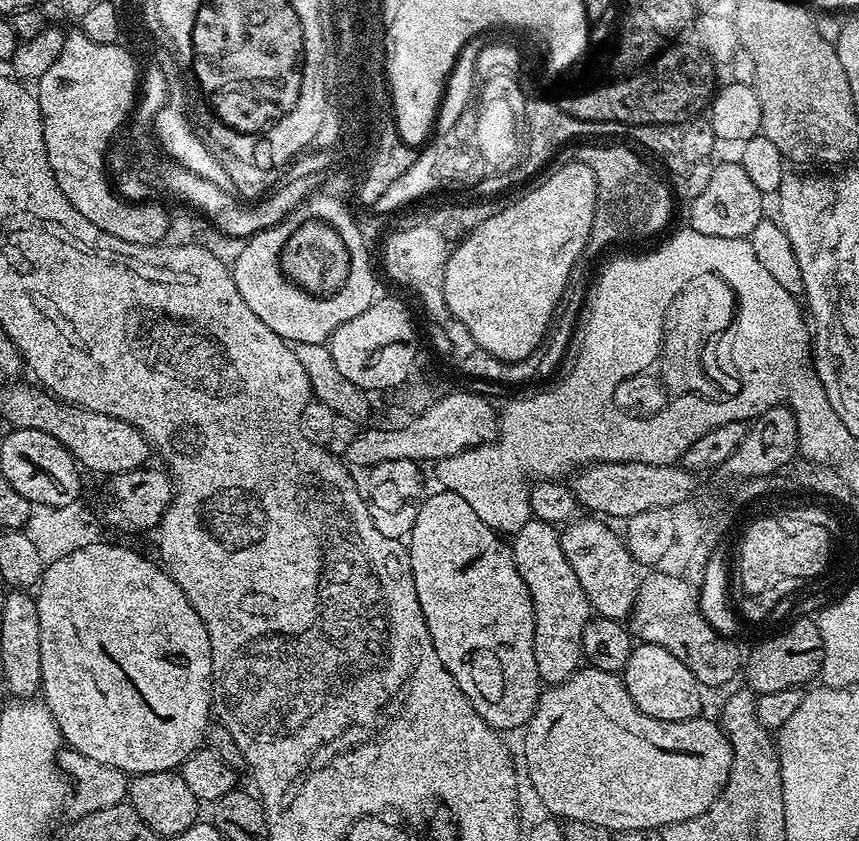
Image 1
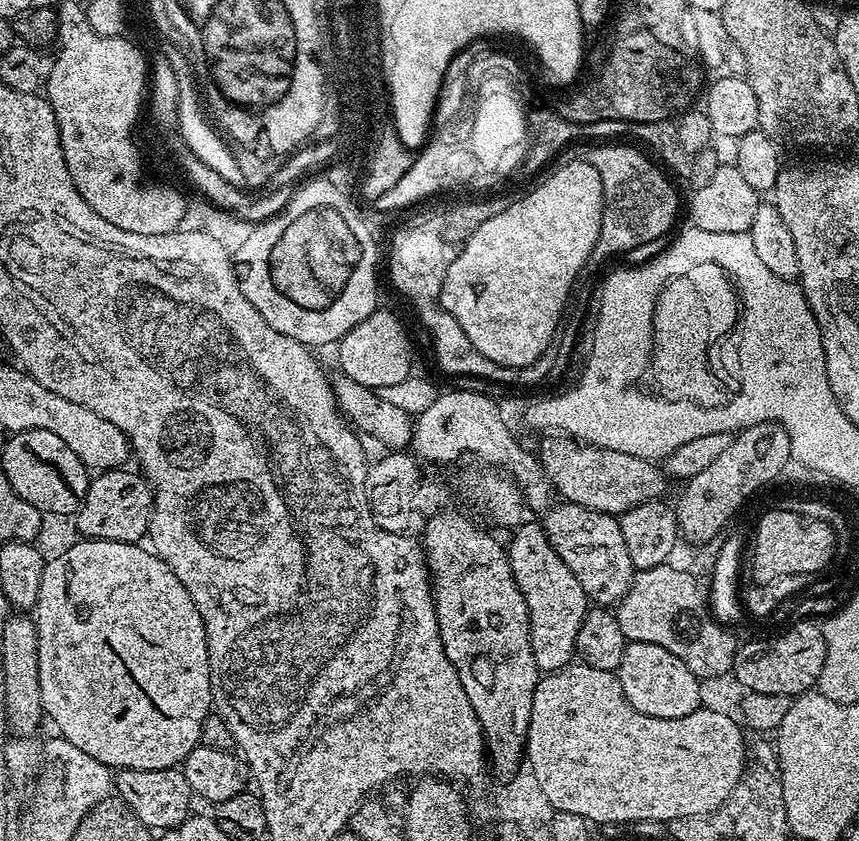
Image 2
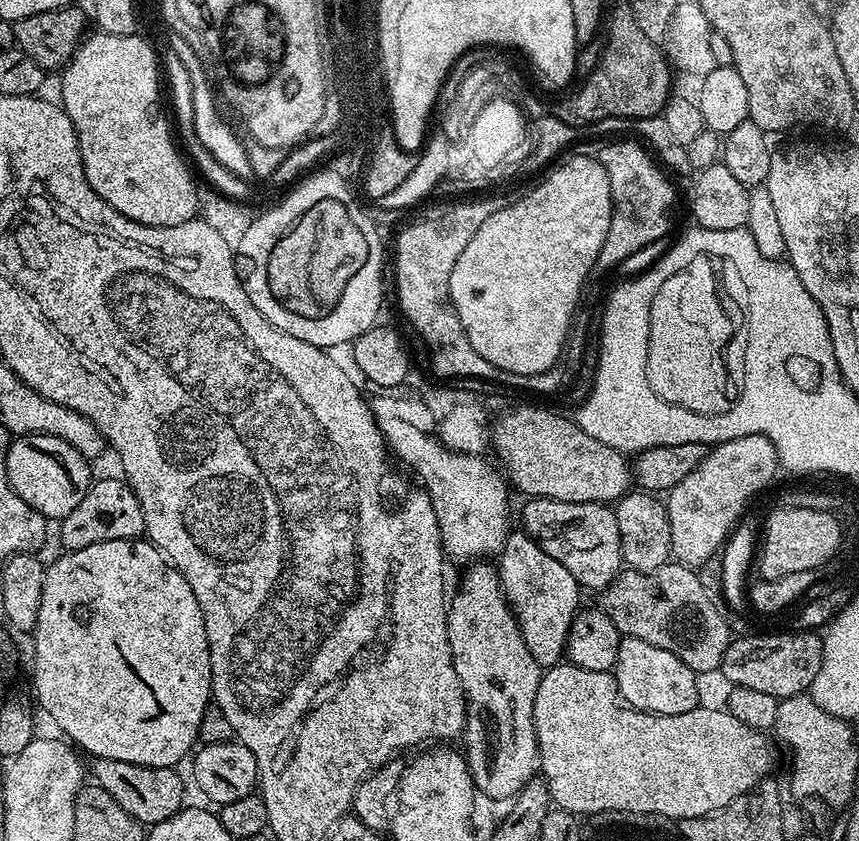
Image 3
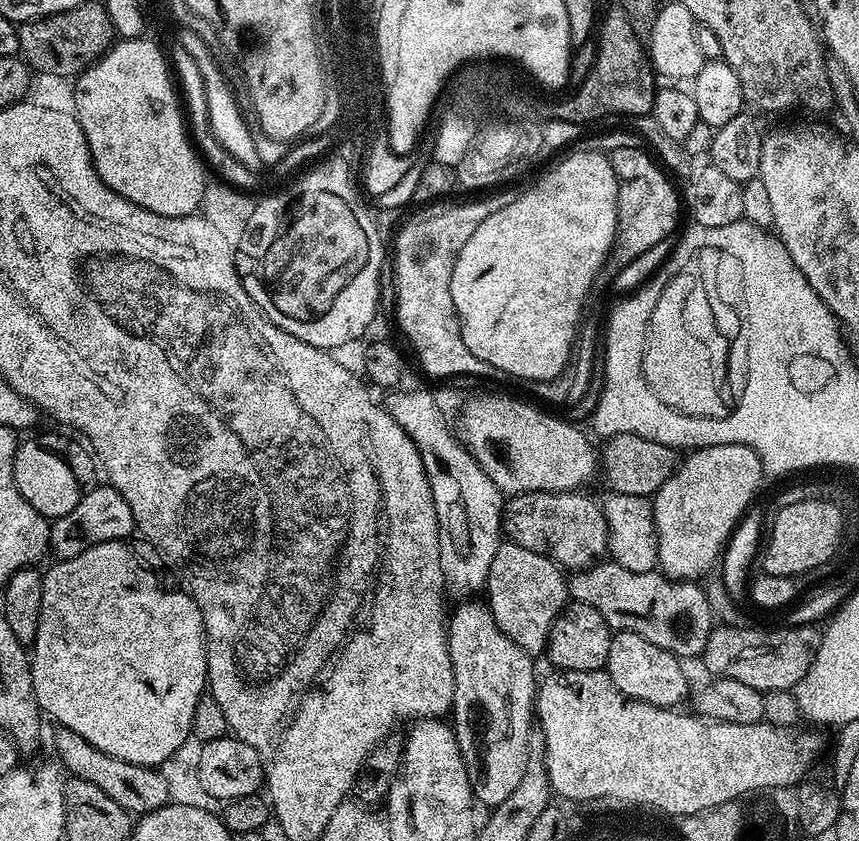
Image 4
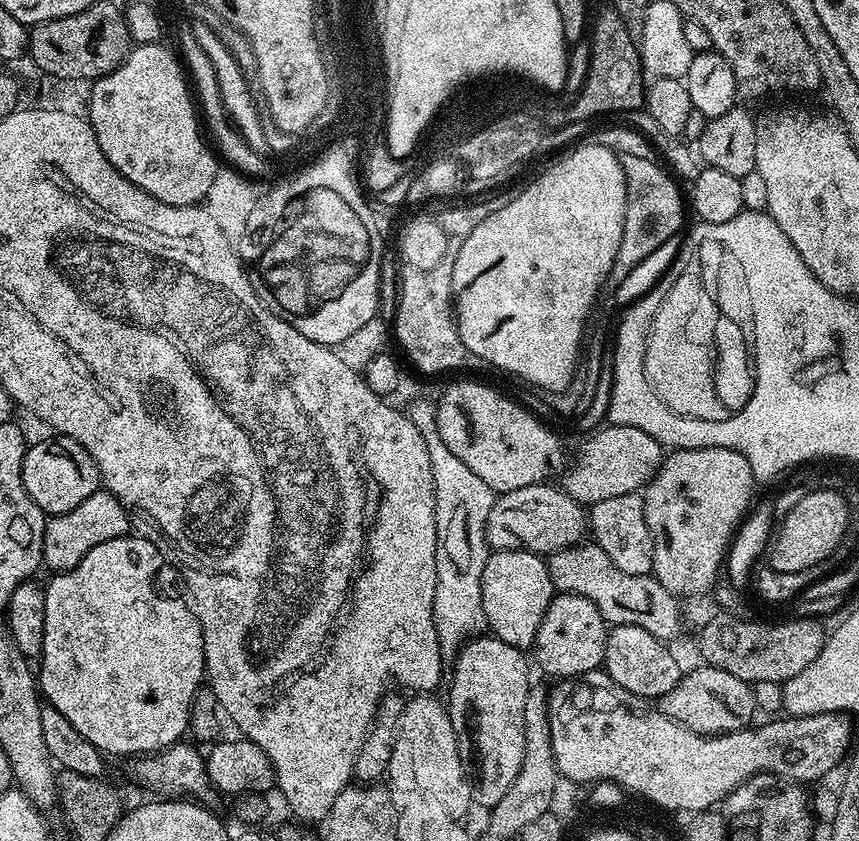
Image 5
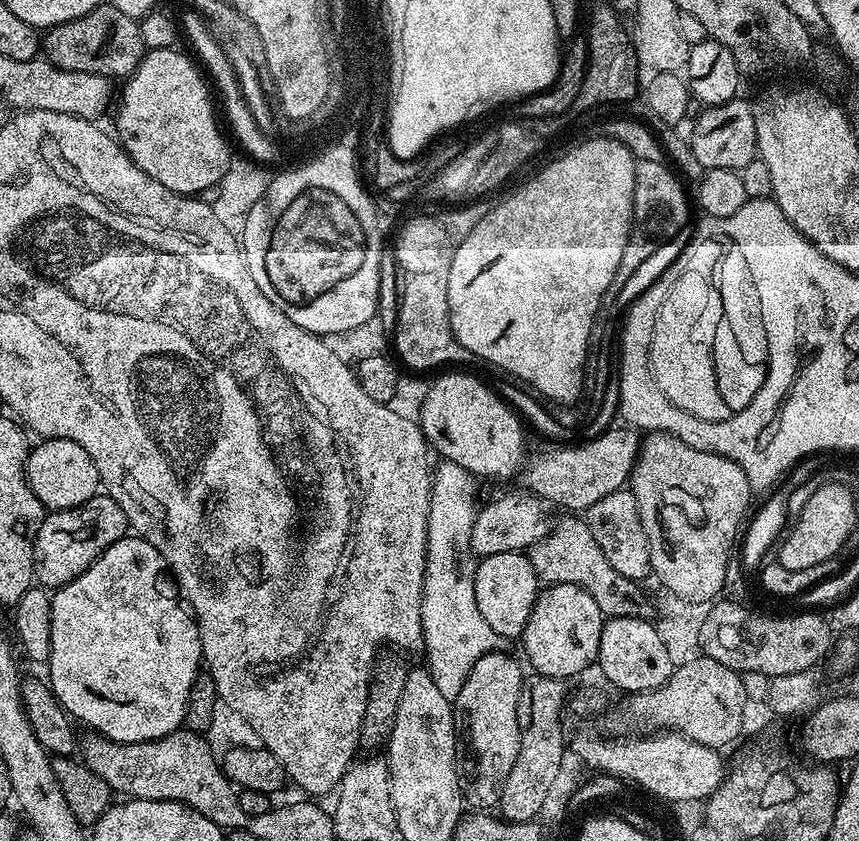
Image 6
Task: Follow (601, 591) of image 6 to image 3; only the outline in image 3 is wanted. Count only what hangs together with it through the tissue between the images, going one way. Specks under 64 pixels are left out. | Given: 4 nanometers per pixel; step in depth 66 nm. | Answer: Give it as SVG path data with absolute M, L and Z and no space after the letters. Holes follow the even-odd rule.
M669 562L653 572L621 571L612 583L603 589L602 596L604 612L610 622L614 622L621 637L642 638L642 642L650 642L650 646L662 646L662 650L670 650L670 654L682 658L682 662L686 662L686 666L690 666L690 670L697 674L712 671L715 673L719 669L730 643L730 635L724 621L725 613L716 611L715 603L709 599L697 573L689 565Z

